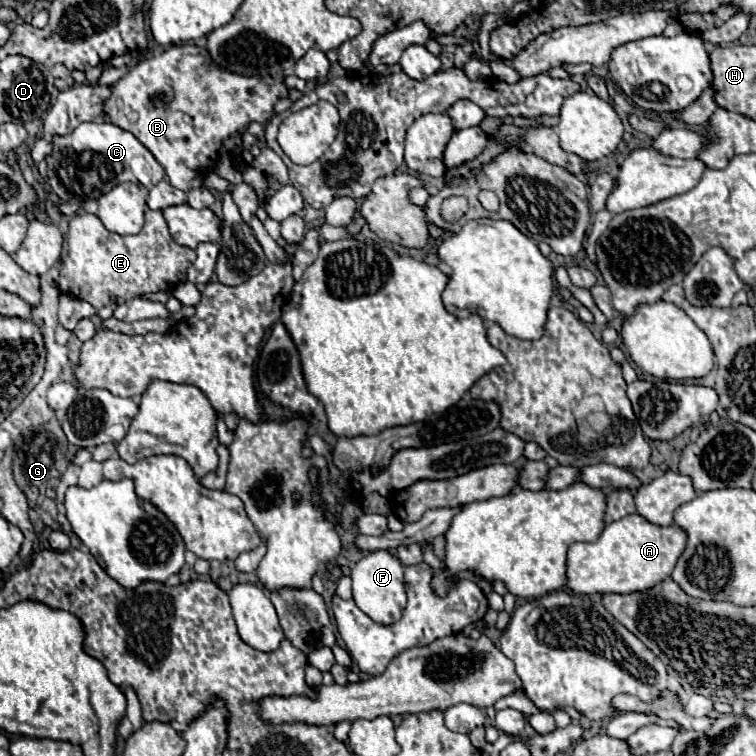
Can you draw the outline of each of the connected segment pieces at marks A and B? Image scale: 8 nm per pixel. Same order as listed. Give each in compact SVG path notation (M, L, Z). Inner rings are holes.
M638 513L626 515L620 521L614 521L610 525L604 527L602 535L598 541L594 543L574 543L568 549L568 587L574 593L634 593L634 591L644 591L654 587L656 583L662 583L664 579L670 577L678 557L682 555L686 547L686 531L680 529L678 525L668 525L668 527L660 527L650 523L648 519L644 519Z
M174 45L158 57L146 57L136 67L132 67L122 79L112 85L110 97L104 101L104 121L114 123L126 131L130 131L166 169L168 181L182 191L190 189L190 181L198 177L198 173L206 173L214 169L214 161L218 159L218 151L222 141L240 135L250 121L260 121L262 125L272 119L274 103L288 93L282 77L268 77L260 81L258 77L242 77L232 75L228 71L220 71L220 67L212 67L208 63L208 51L196 45Z

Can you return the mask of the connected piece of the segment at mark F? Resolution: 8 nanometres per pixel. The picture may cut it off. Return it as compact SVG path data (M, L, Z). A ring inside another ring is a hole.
M374 551L362 557L352 569L352 589L356 605L376 623L392 625L400 619L406 607L406 593L404 593L404 565L396 555L390 551Z

